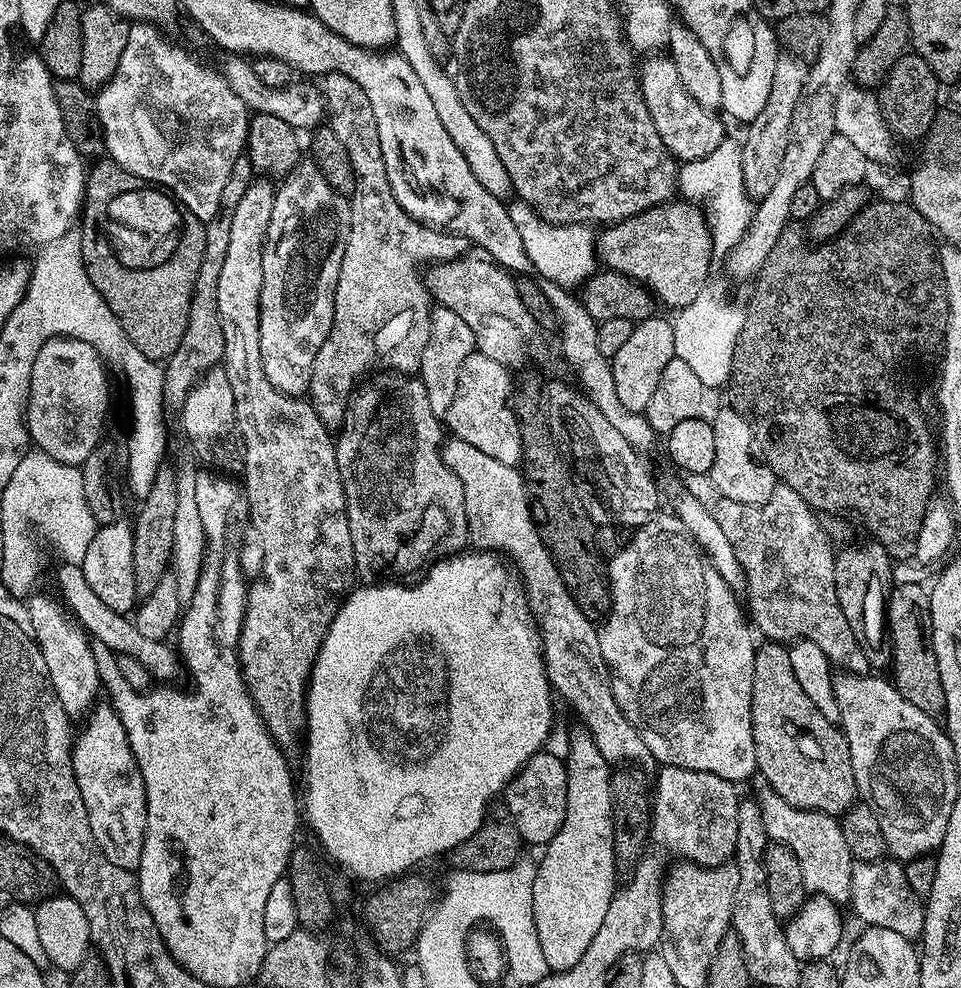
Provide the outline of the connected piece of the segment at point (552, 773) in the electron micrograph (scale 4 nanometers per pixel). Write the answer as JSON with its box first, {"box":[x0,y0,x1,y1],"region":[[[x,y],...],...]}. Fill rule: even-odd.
{"box":[502,750,566,845],"region":[[[549,750],[534,753],[520,767],[516,779],[508,785],[503,793],[502,800],[525,845],[549,844],[554,838],[554,834],[558,834],[566,814],[566,770],[563,759],[556,757]]]}

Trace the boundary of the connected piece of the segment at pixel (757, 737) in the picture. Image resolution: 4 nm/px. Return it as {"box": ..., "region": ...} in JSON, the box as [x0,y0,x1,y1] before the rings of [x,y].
{"box":[752,642,858,817],"region":[[[764,642],[756,649],[752,687],[752,733],[757,773],[761,777],[764,775],[763,783],[773,788],[782,798],[786,798],[786,802],[790,802],[795,808],[825,812],[834,817],[839,817],[857,803],[858,789],[843,731],[833,721],[825,718],[818,706],[810,702],[810,698],[806,698],[806,690],[802,690],[802,686],[798,686],[798,678],[794,678],[794,666],[790,666],[788,649],[780,642]]]}

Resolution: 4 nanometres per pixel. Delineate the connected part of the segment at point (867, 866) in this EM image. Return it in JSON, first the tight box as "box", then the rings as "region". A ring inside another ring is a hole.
{"box":[850,858,925,942],"region":[[[892,858],[861,860],[852,866],[852,894],[850,905],[861,925],[886,928],[902,934],[902,938],[916,942],[924,934],[925,901],[910,890],[904,864]]]}

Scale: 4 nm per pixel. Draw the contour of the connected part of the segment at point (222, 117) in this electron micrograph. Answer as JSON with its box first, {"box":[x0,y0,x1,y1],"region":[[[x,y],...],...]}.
{"box":[95,22,250,222],"region":[[[147,22],[133,23],[128,29],[126,50],[122,50],[122,58],[118,58],[118,70],[114,70],[110,82],[106,82],[106,86],[95,93],[96,113],[104,131],[104,146],[107,155],[118,166],[122,166],[130,174],[148,181],[153,186],[159,186],[161,189],[167,190],[183,207],[189,208],[197,218],[207,222],[219,217],[221,213],[222,190],[226,190],[226,182],[230,178],[230,170],[234,170],[234,162],[238,162],[238,158],[245,155],[248,143],[250,109],[247,104],[242,102],[242,98],[238,98],[238,94],[234,94],[234,90],[230,90],[223,71],[216,69],[215,72],[214,69],[200,64],[198,57],[191,56],[186,49],[179,48],[178,45],[164,40],[163,34],[159,32],[160,30],[157,25]]]}

